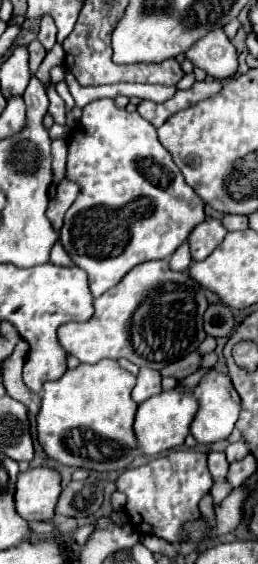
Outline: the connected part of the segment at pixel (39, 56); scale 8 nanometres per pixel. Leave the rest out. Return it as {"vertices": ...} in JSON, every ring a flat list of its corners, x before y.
{"vertices":[[32,40,32,42,28,44,28,50,30,50,30,70,32,70,32,74,34,74,36,68,40,66,40,62,42,62,44,56,46,56,46,50,44,50,44,46,40,46,38,40]]}

